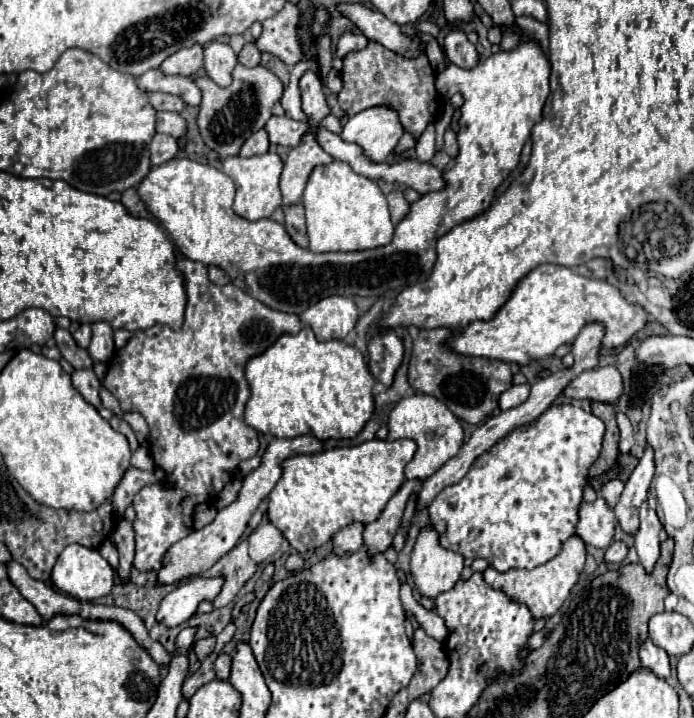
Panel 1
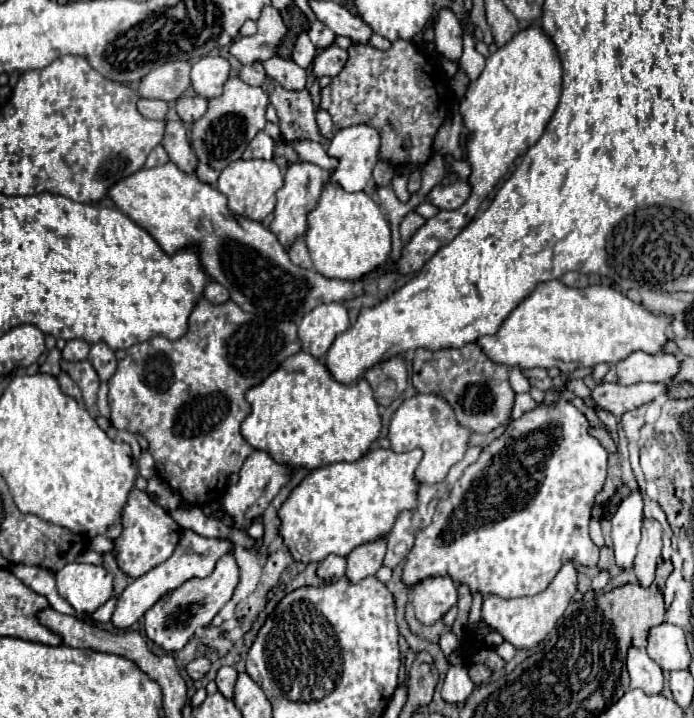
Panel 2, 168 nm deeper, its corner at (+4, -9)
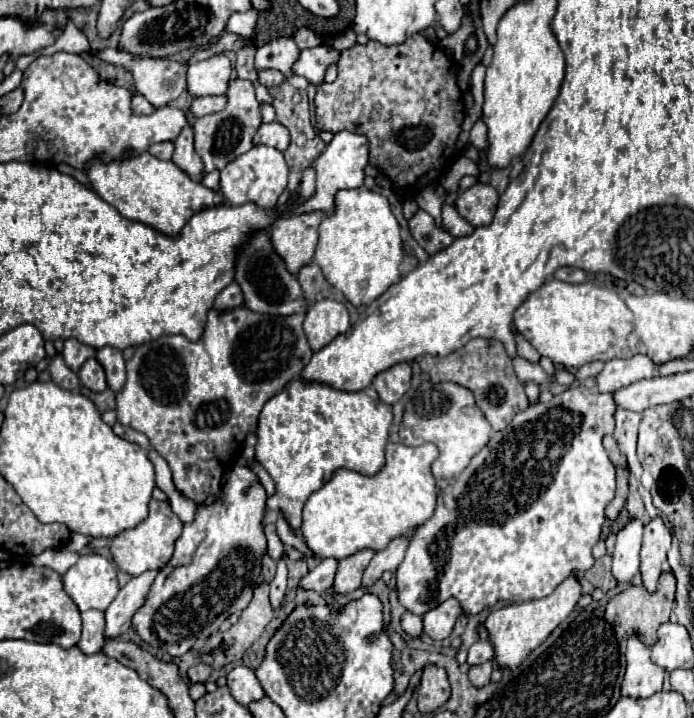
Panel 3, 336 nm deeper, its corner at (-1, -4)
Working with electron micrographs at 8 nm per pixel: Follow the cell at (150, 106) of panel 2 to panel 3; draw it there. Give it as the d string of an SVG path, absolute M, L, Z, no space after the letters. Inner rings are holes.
M135 94L133 96L131 108L133 108L133 114L153 114L153 110L155 110L141 94Z

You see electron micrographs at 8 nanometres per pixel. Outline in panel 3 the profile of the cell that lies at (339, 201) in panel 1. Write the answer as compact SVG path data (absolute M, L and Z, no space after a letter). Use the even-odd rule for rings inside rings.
M365 186L337 192L335 212L323 218L319 226L319 244L315 250L315 262L321 266L325 280L343 292L353 306L367 306L391 284L401 280L401 260L403 244L399 224L387 198Z

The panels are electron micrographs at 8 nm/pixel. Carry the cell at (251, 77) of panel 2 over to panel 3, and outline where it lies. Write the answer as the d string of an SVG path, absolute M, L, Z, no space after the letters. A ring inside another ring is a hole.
M263 70L263 72L259 72L259 80L261 80L261 84L265 84L267 88L271 88L271 86L283 84L287 78L285 78L279 70Z

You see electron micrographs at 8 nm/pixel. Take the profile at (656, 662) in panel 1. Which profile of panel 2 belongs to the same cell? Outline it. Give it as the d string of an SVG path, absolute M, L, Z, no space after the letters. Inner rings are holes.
M628 649L628 673L630 673L630 687L642 689L648 695L656 695L662 691L662 669L656 661L652 661L646 649Z

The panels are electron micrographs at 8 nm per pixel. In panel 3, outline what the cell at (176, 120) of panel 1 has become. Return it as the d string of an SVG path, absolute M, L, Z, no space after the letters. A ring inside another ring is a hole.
M187 126L181 136L175 140L175 152L173 152L173 162L195 182L201 178L203 172L203 162L197 156L195 148L193 148L193 130L191 126Z

